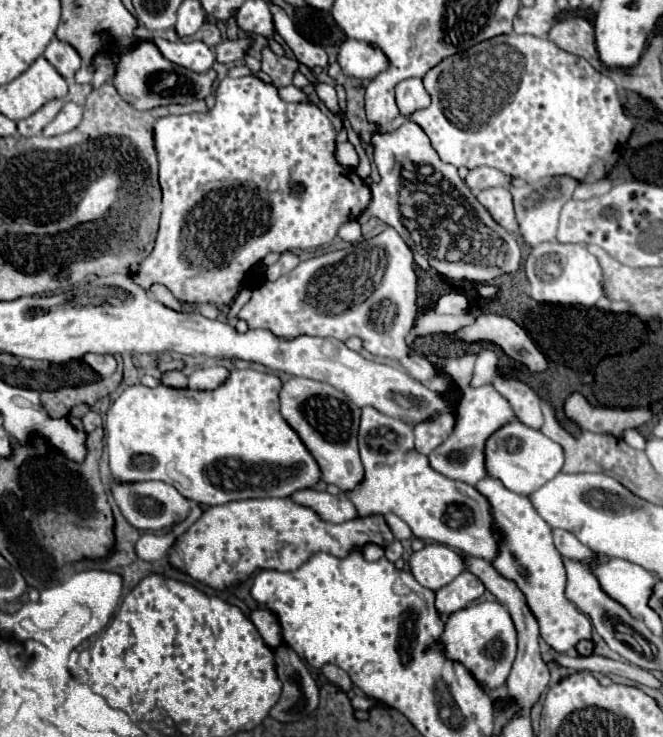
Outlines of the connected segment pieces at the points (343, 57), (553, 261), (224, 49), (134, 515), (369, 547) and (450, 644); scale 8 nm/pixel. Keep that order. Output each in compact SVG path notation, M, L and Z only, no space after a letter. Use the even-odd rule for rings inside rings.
M347 39L339 51L341 71L349 77L371 79L387 69L387 57L377 45L367 45L367 41Z
M549 241L533 247L529 257L525 259L525 275L529 281L529 297L539 303L593 307L599 297L603 297L601 267L583 245L563 245L557 241Z
M223 39L217 47L215 47L215 59L219 63L239 63L245 55L249 47L249 41L247 39L237 39L237 41L229 41L229 39Z
M113 481L111 485L111 495L121 509L123 517L137 529L163 529L179 523L187 511L189 511L189 501L169 483L163 481L137 481L137 483L121 483Z
M368 543L363 547L362 554L368 561L376 561L384 556L384 549L373 543Z
M483 601L471 607L459 609L449 615L443 635L439 637L443 655L449 661L459 661L473 679L489 689L505 685L511 665L517 653L517 631L511 621L509 611L499 601Z

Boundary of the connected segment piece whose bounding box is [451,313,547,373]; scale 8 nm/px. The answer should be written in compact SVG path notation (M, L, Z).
M483 313L475 319L473 325L461 327L451 335L455 341L463 343L477 343L477 341L489 341L501 351L523 363L533 373L543 373L547 369L547 359L543 353L535 347L535 343L529 339L529 335L509 317Z

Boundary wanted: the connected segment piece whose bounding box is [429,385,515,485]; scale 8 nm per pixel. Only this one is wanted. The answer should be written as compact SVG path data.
M483 385L477 389L459 387L457 427L451 433L451 437L443 441L443 445L439 445L439 449L429 453L431 469L435 469L437 473L443 473L445 477L451 477L469 485L477 485L483 477L487 477L487 471L483 465L483 445L487 437L511 419L515 419L511 405L491 385Z

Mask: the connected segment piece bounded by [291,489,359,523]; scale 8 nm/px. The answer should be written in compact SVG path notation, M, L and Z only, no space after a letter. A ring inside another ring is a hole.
M305 489L305 491L293 493L291 499L305 507L311 507L321 519L325 519L329 523L345 523L345 521L359 517L355 513L355 505L351 505L351 501L347 501L345 493L329 495L327 491Z

